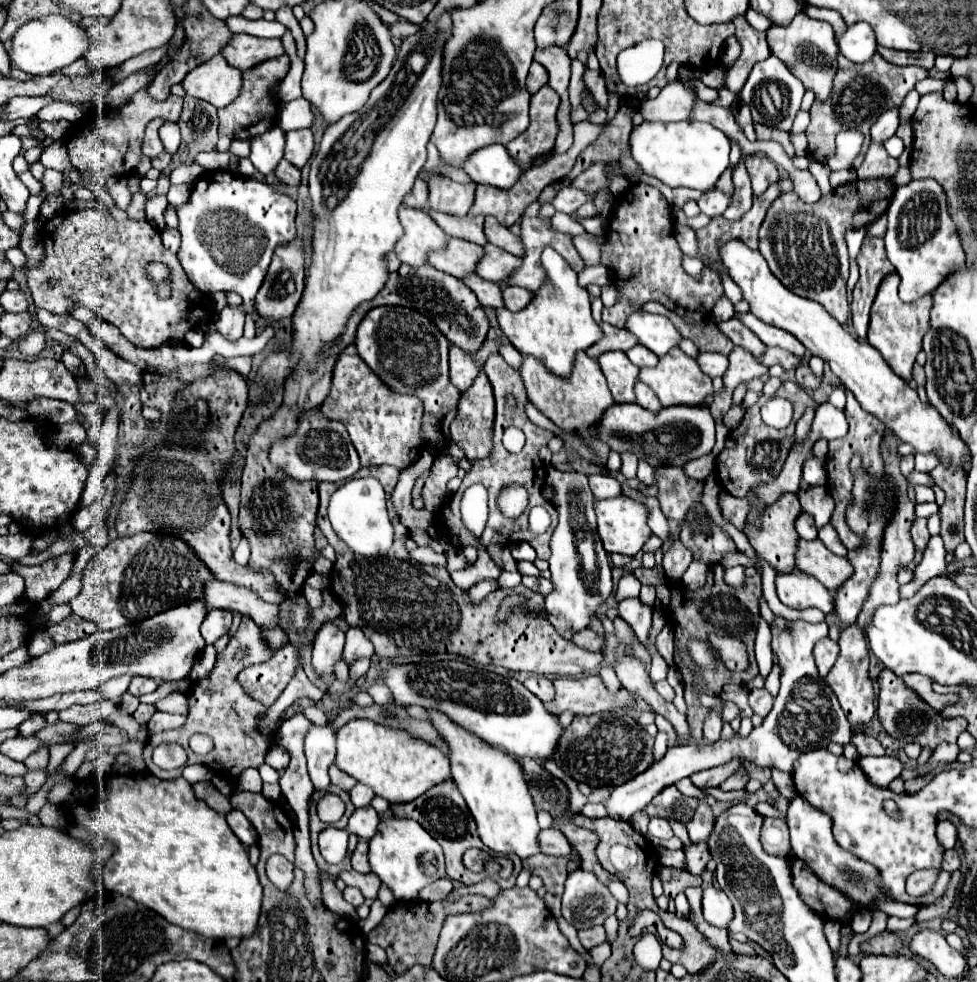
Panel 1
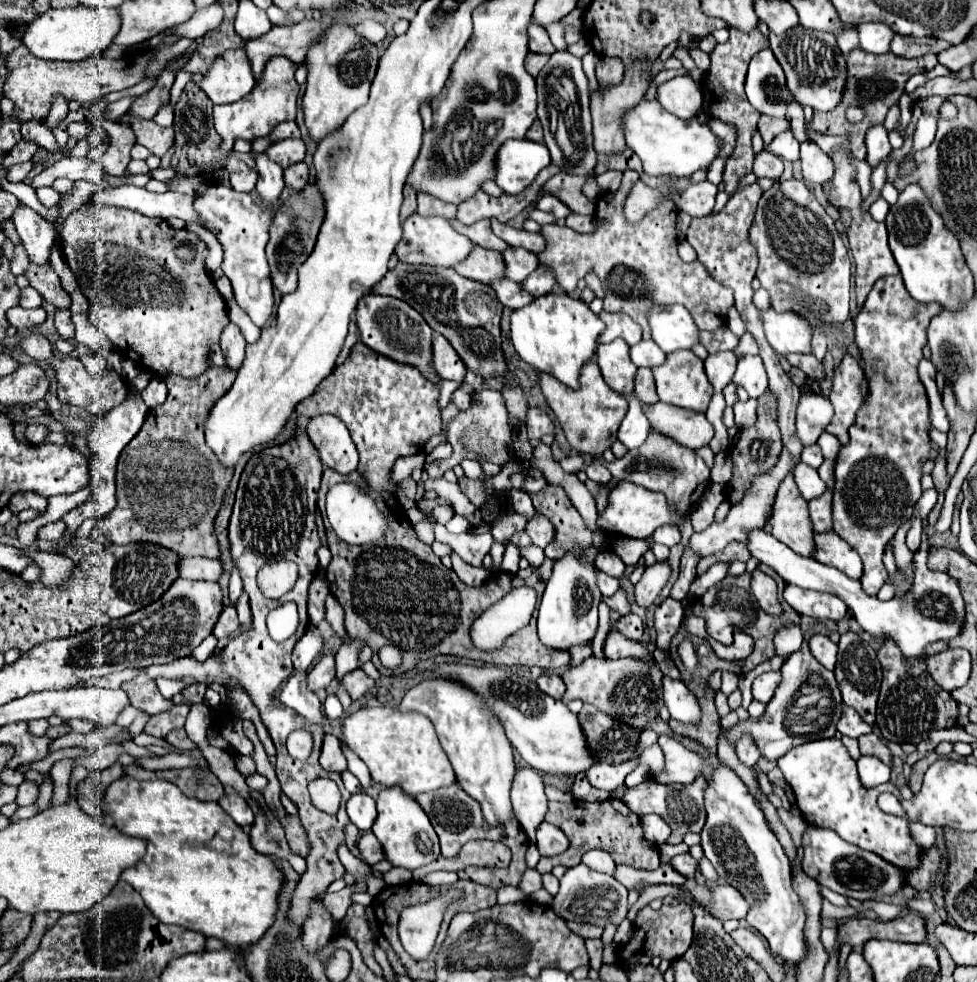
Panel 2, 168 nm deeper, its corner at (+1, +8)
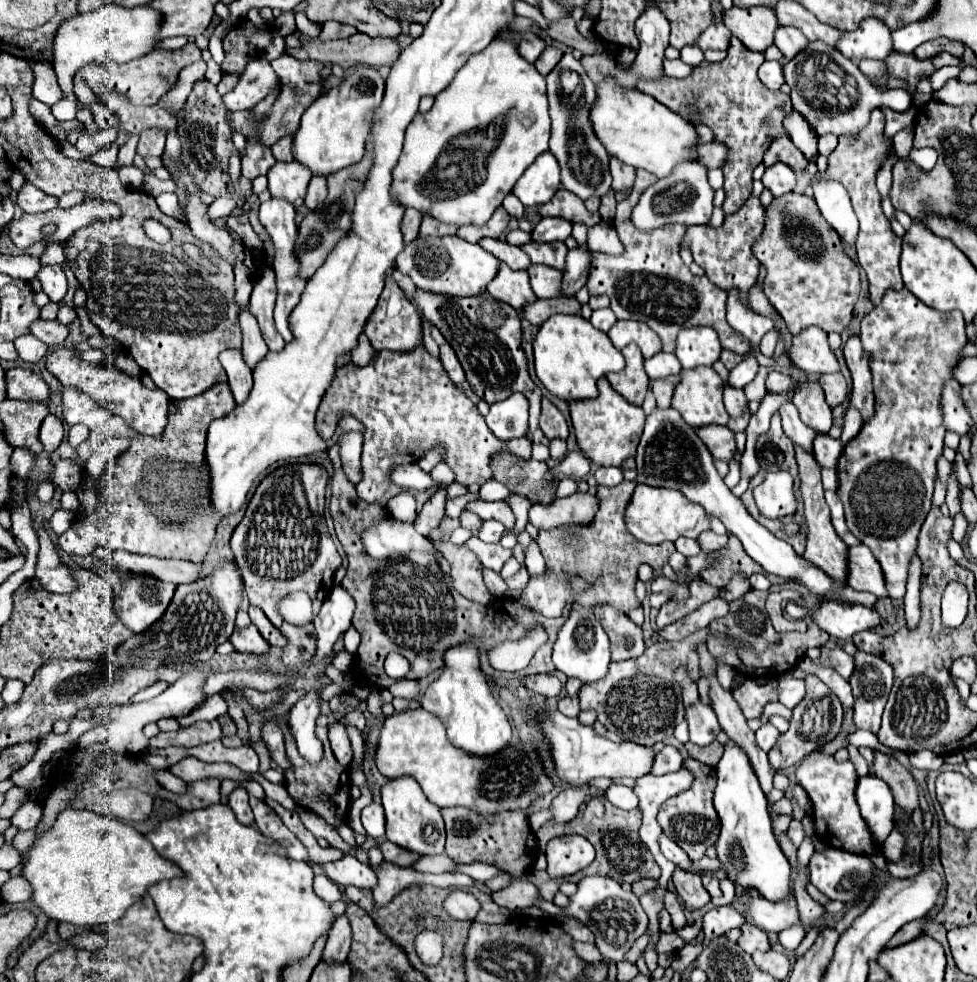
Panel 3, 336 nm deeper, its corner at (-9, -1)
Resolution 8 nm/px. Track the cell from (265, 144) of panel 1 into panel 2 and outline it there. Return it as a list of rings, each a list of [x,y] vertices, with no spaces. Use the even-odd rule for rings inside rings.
[[[259,153],[255,163],[257,163],[257,171],[259,171],[259,181],[257,181],[255,191],[267,205],[275,205],[285,187],[283,169],[277,163],[271,163],[265,153]]]

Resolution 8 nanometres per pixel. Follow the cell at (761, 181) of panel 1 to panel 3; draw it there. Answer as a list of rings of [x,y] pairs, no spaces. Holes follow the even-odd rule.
[[[777,162],[765,170],[763,184],[773,192],[773,196],[781,196],[795,188],[795,174],[787,164]]]

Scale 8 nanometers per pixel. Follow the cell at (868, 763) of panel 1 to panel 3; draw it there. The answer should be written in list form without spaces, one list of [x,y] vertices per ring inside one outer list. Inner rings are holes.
[[[869,774],[869,776],[859,778],[855,796],[861,808],[861,816],[869,824],[873,838],[877,842],[885,842],[889,832],[893,830],[895,802],[893,802],[891,788],[877,776]]]

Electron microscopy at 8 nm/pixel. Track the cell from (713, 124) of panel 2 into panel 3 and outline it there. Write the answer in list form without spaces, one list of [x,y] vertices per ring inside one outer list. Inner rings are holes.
[[[711,142],[705,144],[705,150],[699,152],[701,164],[707,168],[721,168],[723,162],[727,160],[727,146],[721,142]]]

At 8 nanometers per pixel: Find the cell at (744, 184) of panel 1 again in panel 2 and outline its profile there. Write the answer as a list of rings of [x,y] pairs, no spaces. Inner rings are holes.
[[[729,29],[729,41],[723,45],[717,45],[711,51],[711,65],[709,65],[709,73],[703,77],[701,81],[701,89],[703,89],[703,111],[713,117],[719,119],[723,123],[729,123],[737,129],[737,145],[733,155],[727,159],[725,163],[725,171],[723,171],[723,185],[727,193],[733,193],[741,181],[741,177],[745,177],[747,173],[751,173],[751,165],[753,165],[753,149],[751,149],[751,137],[757,129],[757,121],[761,117],[761,113],[747,101],[745,97],[745,73],[747,73],[747,65],[751,61],[751,57],[755,53],[759,53],[761,49],[769,47],[769,41],[759,33],[759,29],[751,31],[751,35],[745,35],[741,31]]]

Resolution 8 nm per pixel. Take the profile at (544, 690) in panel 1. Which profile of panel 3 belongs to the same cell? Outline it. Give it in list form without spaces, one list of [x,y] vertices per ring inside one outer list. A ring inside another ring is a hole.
[[[563,696],[559,698],[559,704],[557,704],[559,712],[563,712],[565,716],[577,716],[579,714],[579,698],[577,696]]]

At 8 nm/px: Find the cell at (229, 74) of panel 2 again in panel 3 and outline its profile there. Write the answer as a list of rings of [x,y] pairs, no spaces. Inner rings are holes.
[[[263,58],[251,60],[245,66],[245,72],[239,74],[237,86],[223,96],[223,104],[227,110],[251,110],[257,102],[261,102],[275,86],[279,78],[273,72],[271,64]]]

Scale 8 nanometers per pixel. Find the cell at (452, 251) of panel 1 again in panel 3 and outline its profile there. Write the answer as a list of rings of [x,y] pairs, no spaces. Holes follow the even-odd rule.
[[[501,262],[497,276],[489,282],[487,292],[493,298],[513,306],[515,310],[521,310],[527,302],[535,300],[535,294],[529,286],[527,272],[525,270],[509,270],[503,262]]]

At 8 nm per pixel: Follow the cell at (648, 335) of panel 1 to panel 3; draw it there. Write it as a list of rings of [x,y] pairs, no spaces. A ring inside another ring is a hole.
[[[691,326],[683,328],[677,334],[675,356],[683,368],[711,366],[721,354],[721,344],[717,332],[709,326]]]

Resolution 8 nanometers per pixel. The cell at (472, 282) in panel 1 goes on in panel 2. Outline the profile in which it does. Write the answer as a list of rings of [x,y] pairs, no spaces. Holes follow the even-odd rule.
[[[501,279],[499,283],[493,283],[493,289],[495,289],[499,301],[509,309],[521,309],[535,299],[529,291],[525,291],[521,285],[517,285],[509,279]]]

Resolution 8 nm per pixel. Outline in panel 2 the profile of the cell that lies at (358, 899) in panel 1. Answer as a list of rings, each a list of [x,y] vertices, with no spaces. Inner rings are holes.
[[[345,887],[345,889],[337,891],[337,893],[327,893],[323,897],[323,905],[331,913],[331,917],[335,919],[335,923],[343,921],[345,913],[347,913],[347,907],[351,905],[351,893],[353,891],[349,887]]]

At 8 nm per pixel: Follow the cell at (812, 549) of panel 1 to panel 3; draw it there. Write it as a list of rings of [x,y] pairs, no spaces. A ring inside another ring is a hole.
[[[865,544],[847,548],[847,584],[853,590],[865,590],[879,598],[887,596],[881,566]]]

